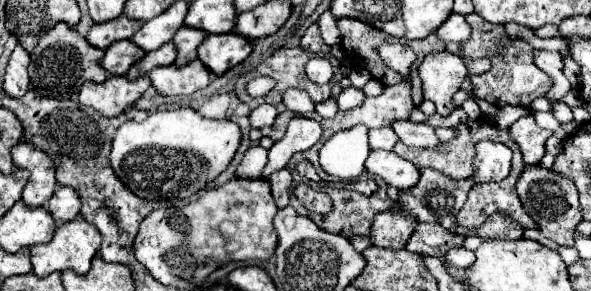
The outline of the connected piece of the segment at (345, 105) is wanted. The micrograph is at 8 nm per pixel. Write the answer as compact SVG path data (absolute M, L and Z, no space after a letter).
M350 86L350 88L344 88L344 90L340 92L340 96L338 96L336 102L338 102L340 110L350 110L350 108L360 106L360 104L364 102L364 94L362 94L362 90Z

